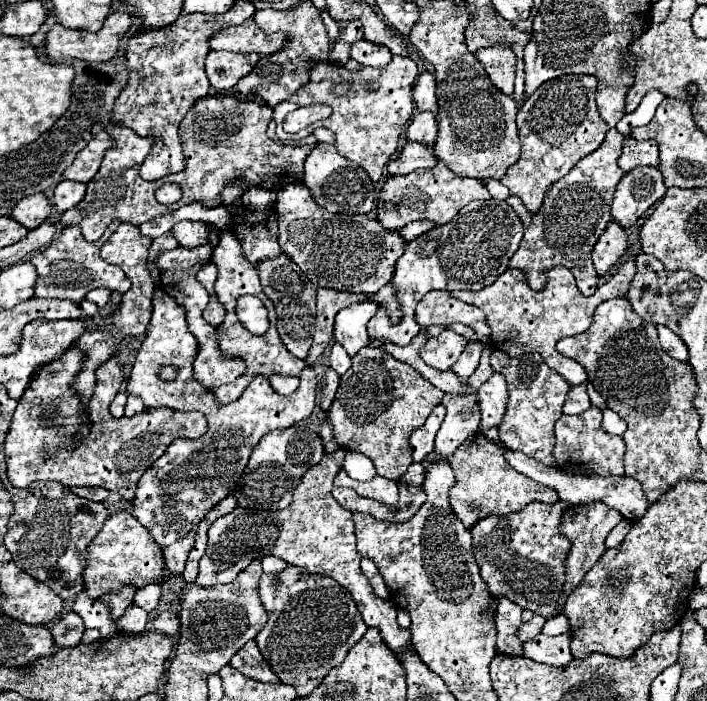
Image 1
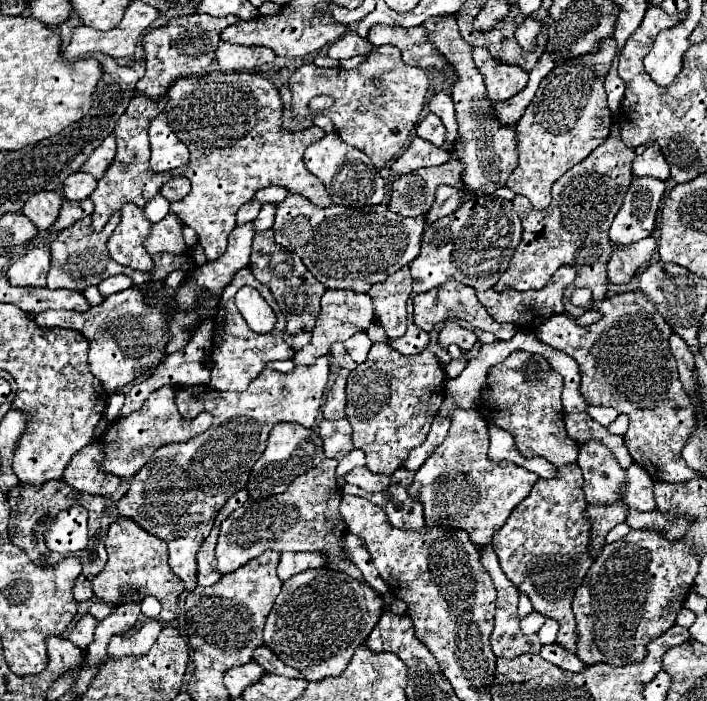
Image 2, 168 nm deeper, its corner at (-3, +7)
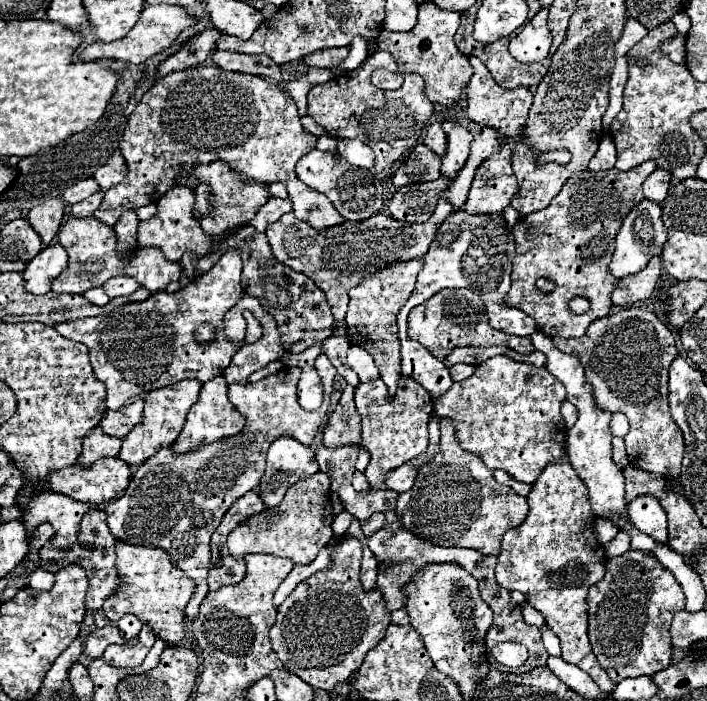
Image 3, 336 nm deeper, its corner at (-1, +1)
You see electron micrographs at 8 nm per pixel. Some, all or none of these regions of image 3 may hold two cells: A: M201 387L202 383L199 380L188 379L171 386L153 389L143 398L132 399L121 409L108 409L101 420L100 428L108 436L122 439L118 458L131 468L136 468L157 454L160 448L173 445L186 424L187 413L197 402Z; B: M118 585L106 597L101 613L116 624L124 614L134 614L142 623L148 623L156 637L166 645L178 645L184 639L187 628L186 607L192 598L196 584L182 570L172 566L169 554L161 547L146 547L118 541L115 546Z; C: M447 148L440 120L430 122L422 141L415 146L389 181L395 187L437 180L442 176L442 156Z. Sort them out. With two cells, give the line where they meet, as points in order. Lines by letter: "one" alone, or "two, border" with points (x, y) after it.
A: two, border (143, 398), (140, 422), (134, 425), (121, 438)
B: one
C: two, border (421, 142), (431, 149), (441, 157)

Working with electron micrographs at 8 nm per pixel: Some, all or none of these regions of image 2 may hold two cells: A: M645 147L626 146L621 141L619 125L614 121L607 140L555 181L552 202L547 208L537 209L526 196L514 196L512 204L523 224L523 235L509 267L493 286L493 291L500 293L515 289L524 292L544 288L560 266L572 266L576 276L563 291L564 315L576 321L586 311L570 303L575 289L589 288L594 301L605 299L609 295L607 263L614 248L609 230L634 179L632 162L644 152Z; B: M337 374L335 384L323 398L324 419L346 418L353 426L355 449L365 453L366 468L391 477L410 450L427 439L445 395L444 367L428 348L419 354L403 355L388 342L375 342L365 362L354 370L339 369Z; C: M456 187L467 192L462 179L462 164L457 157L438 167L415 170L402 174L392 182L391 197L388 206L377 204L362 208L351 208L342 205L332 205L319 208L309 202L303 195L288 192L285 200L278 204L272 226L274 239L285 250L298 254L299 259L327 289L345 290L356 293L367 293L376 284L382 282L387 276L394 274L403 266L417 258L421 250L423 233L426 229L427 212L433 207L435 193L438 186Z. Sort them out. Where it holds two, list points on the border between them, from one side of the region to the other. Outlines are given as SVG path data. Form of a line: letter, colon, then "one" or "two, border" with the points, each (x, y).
A: one
B: two, border (350, 371), (345, 385), (346, 417)
C: two, border (387, 206), (401, 216), (426, 214)

